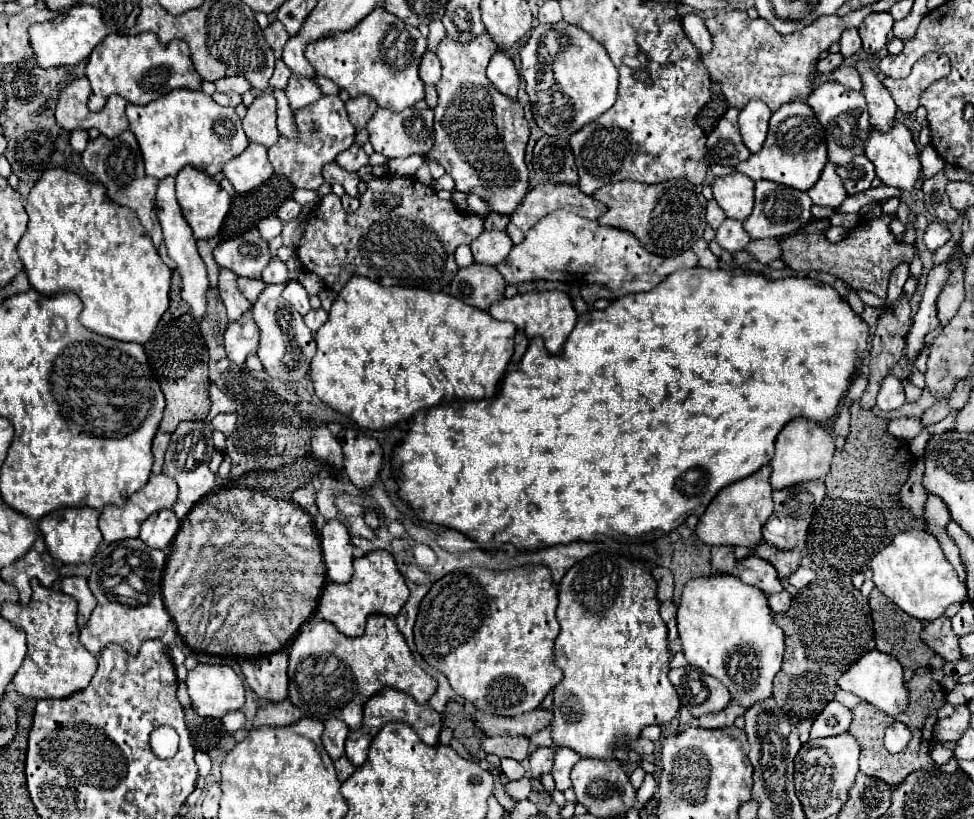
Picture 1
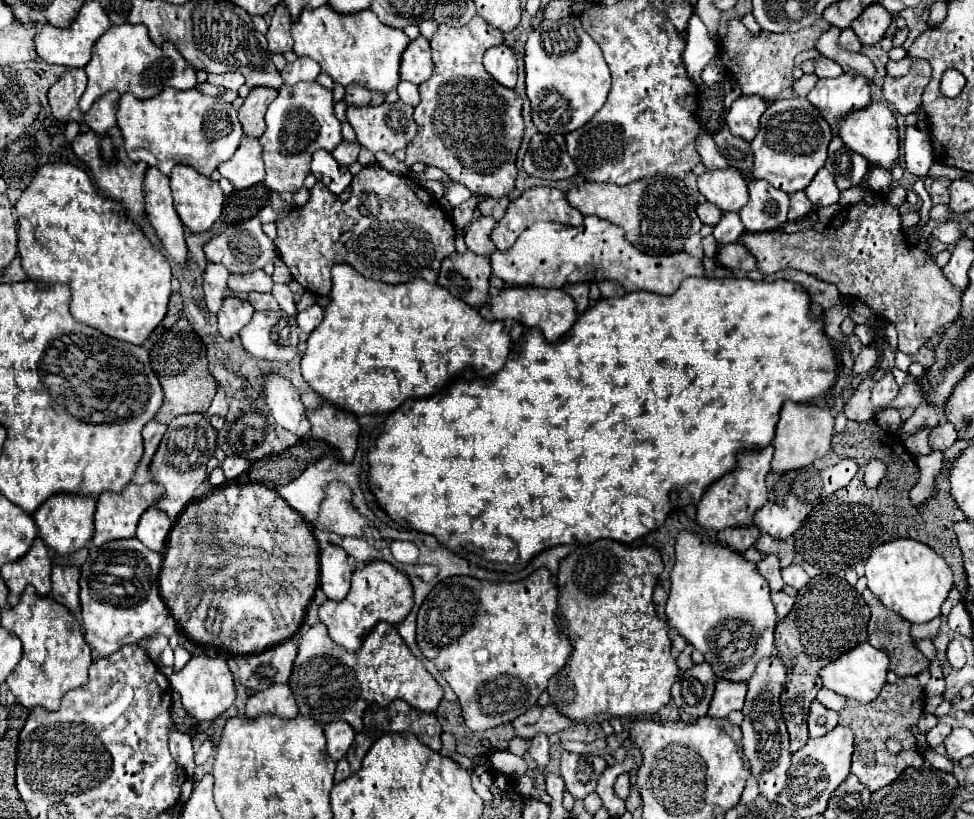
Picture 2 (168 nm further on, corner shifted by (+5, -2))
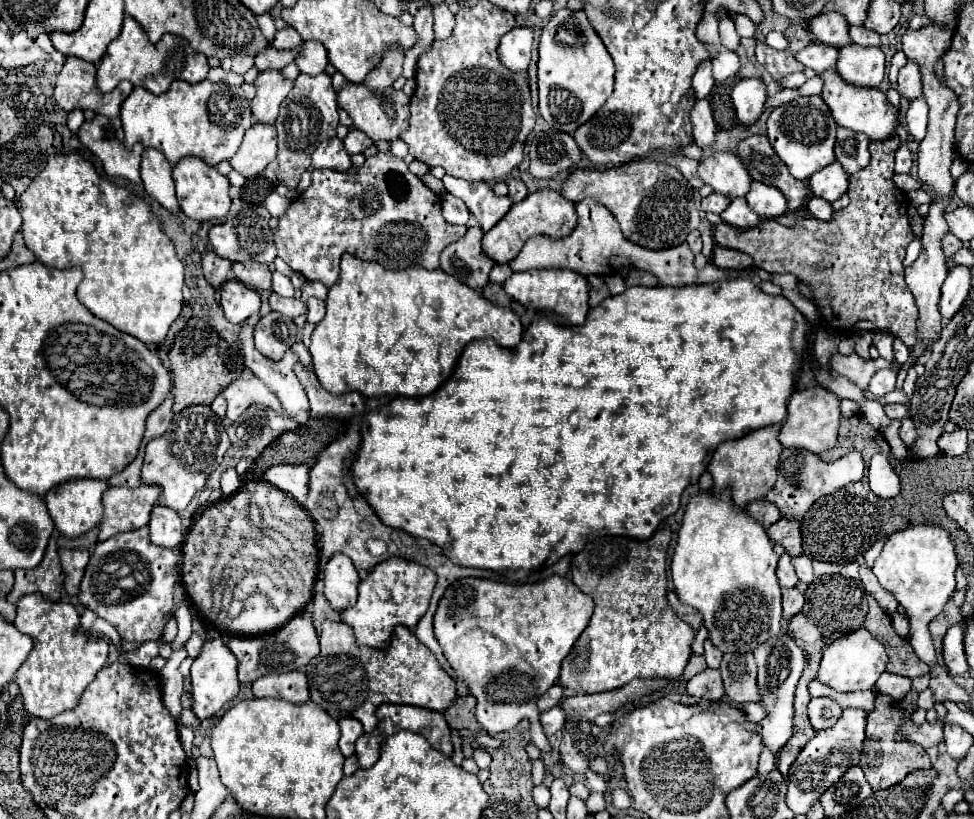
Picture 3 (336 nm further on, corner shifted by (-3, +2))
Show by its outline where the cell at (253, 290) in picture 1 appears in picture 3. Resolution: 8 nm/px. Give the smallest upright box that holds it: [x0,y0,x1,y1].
[270,294,306,318]

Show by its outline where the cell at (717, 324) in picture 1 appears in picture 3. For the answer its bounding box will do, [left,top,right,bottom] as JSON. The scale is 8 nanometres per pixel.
[350,278,806,580]

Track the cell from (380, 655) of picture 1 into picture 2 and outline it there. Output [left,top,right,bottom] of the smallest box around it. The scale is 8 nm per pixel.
[290,622,444,732]

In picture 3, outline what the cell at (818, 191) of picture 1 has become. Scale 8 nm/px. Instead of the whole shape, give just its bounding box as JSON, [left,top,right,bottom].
[808,162,848,202]

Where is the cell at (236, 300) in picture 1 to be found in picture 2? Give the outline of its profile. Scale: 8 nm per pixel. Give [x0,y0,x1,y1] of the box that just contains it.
[204,264,230,314]

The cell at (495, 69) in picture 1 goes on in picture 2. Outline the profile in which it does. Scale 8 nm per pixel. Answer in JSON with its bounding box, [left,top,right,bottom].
[484,44,516,88]

